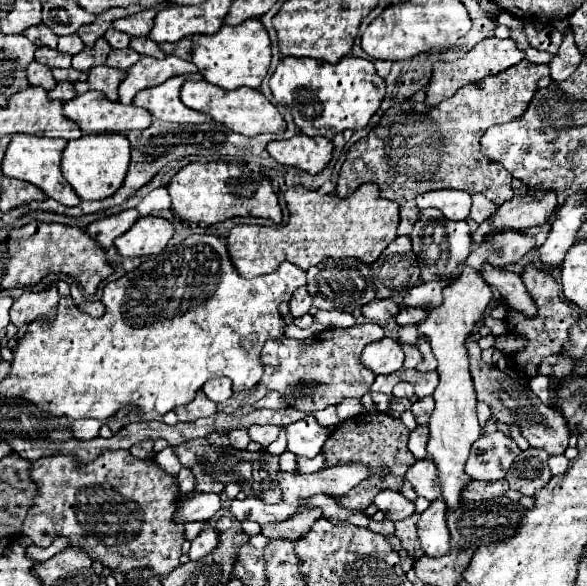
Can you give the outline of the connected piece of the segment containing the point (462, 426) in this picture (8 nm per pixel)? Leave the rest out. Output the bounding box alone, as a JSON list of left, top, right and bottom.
[417,269,491,509]

